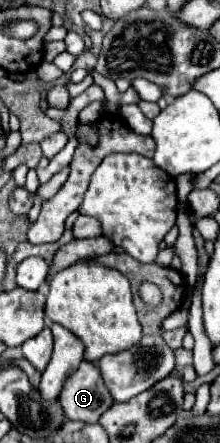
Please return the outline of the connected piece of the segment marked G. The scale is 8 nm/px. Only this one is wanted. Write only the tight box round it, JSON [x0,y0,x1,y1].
[59,361,113,423]

